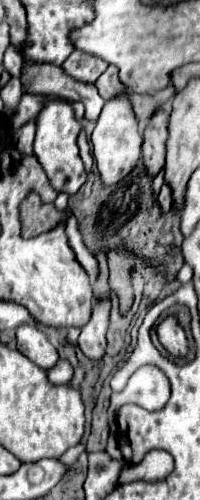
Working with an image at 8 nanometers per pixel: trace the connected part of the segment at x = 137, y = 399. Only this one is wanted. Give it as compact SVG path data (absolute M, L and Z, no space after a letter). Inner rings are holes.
M142 366L130 377L125 389L111 395L109 427L115 429L115 419L121 405L134 403L149 411L156 411L167 401L169 401L169 379L155 366Z

